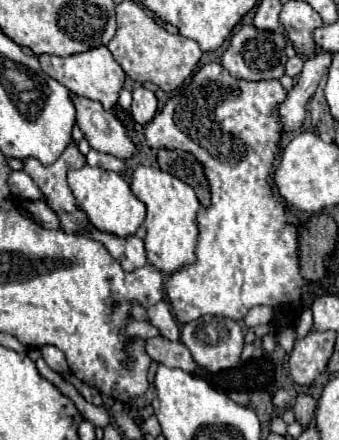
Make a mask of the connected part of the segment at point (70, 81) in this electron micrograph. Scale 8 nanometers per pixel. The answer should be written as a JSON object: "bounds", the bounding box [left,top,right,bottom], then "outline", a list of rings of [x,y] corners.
{"bounds":[38,45,126,111],"outline":[[[106,45],[88,49],[84,53],[70,55],[70,57],[40,55],[38,59],[40,59],[40,65],[42,65],[44,73],[48,73],[52,79],[62,83],[64,87],[68,87],[76,95],[88,97],[92,101],[100,101],[106,111],[112,111],[112,107],[116,105],[116,101],[120,97],[120,91],[124,89],[126,73],[120,69],[120,65],[116,63],[116,59],[112,57],[112,53],[110,53],[110,49]]]}

